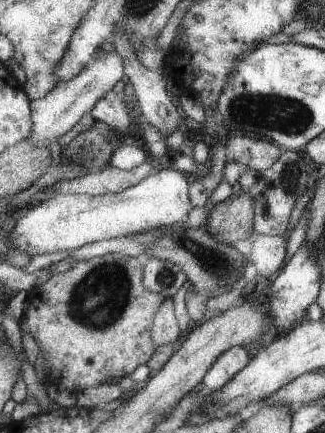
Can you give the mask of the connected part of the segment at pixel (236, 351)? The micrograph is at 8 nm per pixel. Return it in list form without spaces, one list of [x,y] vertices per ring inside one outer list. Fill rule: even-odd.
[[[232,346],[224,350],[215,359],[211,367],[208,368],[207,373],[203,375],[203,392],[209,394],[210,392],[219,390],[230,378],[242,370],[248,362],[246,348],[242,346]]]

